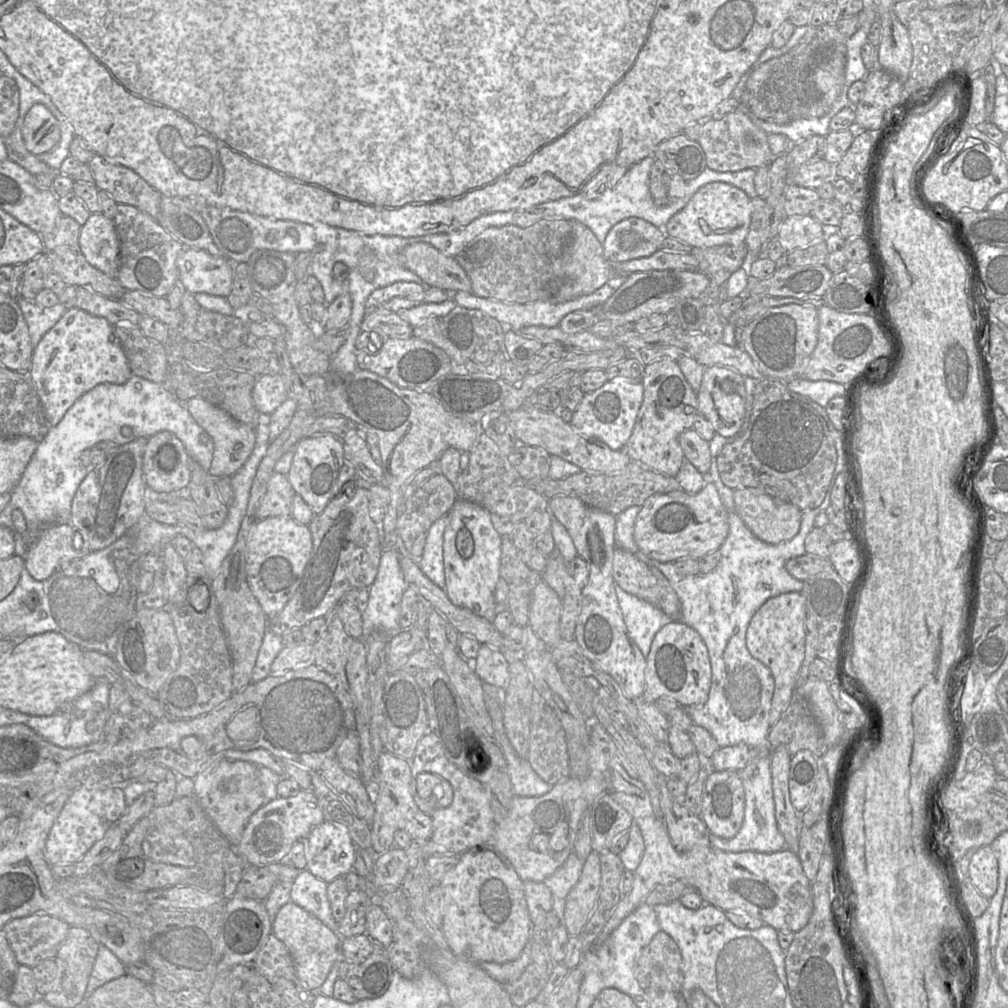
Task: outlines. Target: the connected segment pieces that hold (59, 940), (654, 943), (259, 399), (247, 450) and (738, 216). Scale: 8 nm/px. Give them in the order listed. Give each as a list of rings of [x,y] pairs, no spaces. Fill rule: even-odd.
[[[46,914],[16,918],[1,929],[17,962],[35,967],[46,959],[54,959],[65,940],[70,925]]]
[[[660,930],[642,949],[634,976],[645,991],[648,987],[658,987],[680,993],[684,981],[682,956],[670,935]]]
[[[266,373],[257,377],[252,390],[253,402],[259,413],[270,415],[290,395],[281,374]]]
[[[194,397],[187,400],[184,405],[196,422],[212,437],[214,453],[209,474],[215,478],[230,478],[235,475],[251,455],[256,441],[256,430],[238,422],[226,411],[214,404]]]
[[[711,182],[699,188],[688,204],[670,218],[665,233],[697,248],[745,245],[752,213],[752,200],[743,190],[726,182]]]

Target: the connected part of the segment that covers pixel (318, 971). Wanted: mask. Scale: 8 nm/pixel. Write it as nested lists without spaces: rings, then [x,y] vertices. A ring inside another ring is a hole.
[[[292,901],[280,908],[272,921],[272,933],[284,943],[295,966],[297,978],[312,992],[326,980],[334,963],[341,958],[342,937],[335,934],[314,915]]]

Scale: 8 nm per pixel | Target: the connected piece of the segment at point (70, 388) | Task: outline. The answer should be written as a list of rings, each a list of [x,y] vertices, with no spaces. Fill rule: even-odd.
[[[77,307],[66,310],[34,347],[29,372],[50,426],[57,425],[67,410],[95,386],[102,383],[121,385],[132,376],[114,326],[105,318]]]

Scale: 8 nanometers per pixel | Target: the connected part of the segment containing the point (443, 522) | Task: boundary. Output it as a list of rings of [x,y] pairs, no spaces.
[[[448,515],[437,519],[428,531],[422,557],[418,560],[420,570],[425,576],[446,592],[443,558],[444,532],[448,524]]]

